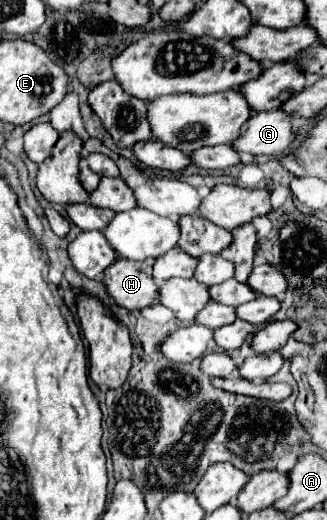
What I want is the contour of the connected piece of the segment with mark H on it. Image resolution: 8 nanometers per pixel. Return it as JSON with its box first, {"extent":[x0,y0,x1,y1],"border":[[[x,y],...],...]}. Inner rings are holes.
{"extent":[102,259,158,311],"border":[[[116,259],[108,265],[102,277],[108,297],[130,311],[150,307],[158,297],[158,285],[152,279],[152,263],[154,259],[142,263]]]}

